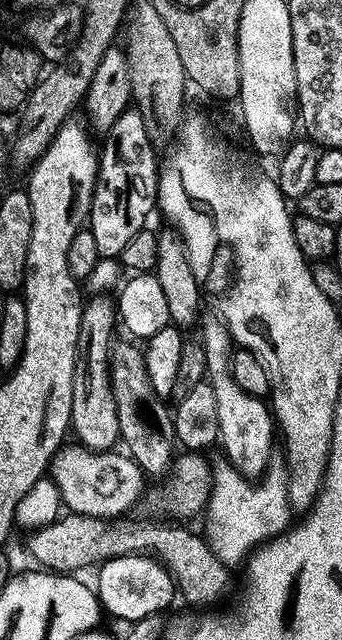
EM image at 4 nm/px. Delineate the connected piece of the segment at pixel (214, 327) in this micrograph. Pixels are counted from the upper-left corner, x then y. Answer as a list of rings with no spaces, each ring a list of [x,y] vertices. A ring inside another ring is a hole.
[[[222,321],[207,322],[203,326],[201,341],[207,356],[207,373],[213,392],[217,396],[217,422],[219,442],[227,453],[226,461],[244,478],[255,480],[266,471],[272,461],[271,445],[277,442],[277,423],[270,405],[262,397],[247,394],[235,383],[231,368],[233,343],[231,334]]]

